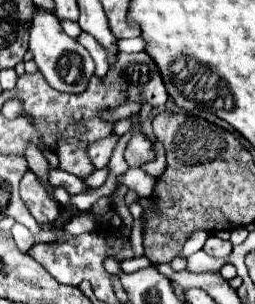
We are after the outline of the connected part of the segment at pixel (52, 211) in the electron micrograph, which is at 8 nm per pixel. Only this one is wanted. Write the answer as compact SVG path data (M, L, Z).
M27 171L21 179L21 199L39 225L51 225L59 215L59 205L45 193L33 171Z

